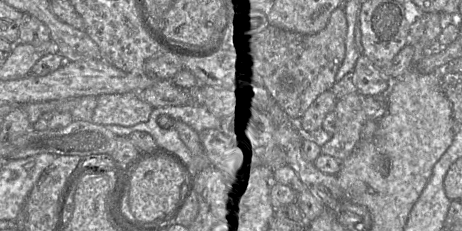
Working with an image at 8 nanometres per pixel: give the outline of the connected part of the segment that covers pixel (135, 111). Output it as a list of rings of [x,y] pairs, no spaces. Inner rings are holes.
[[[134,92],[102,94],[97,97],[92,122],[130,127],[146,122],[152,110],[153,107]]]

